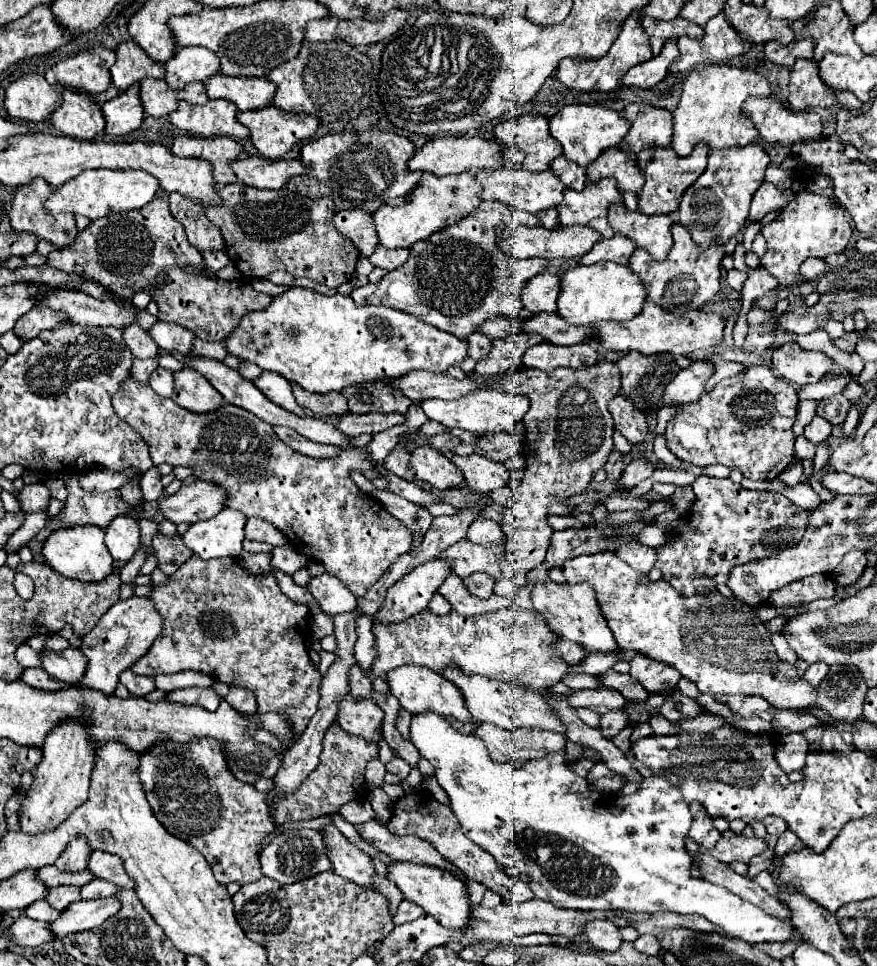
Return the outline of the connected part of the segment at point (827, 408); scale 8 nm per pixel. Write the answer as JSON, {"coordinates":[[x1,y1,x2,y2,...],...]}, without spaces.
{"coordinates":[[836,394,830,399,822,399,818,403,816,413,824,419,828,419,834,427,842,425,846,419,847,413,851,407,851,402,848,401,842,394]]}

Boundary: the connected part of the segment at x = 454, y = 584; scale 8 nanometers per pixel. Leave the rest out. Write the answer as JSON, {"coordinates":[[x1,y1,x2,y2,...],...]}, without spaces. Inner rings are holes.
{"coordinates":[[454,573,446,577,446,581,438,589,438,593,442,593,448,599,448,603,452,605,452,609,456,613,466,615,466,617,500,611,500,609,512,607,516,603,514,599,504,597,504,595,496,595,496,593,492,593,492,597,488,597,488,599,478,599,472,593,468,593,468,589,462,585,460,577]]}

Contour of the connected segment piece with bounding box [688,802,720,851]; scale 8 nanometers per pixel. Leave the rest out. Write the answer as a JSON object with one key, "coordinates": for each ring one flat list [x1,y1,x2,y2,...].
{"coordinates":[[692,802,689,805,693,817,692,827,688,831,688,837,692,837,704,851,710,851,716,841,720,839,720,831,712,825,712,819,699,803]]}

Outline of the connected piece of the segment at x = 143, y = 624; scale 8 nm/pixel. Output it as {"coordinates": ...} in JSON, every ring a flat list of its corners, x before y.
{"coordinates":[[130,597,126,601,118,601,108,609,96,627,82,637,82,653,88,659,88,667,78,687,96,689,100,693,108,693,110,697,116,691,118,677,122,671,130,669,140,657,144,657,154,643,154,639,162,631,162,617,154,609,148,597]]}

